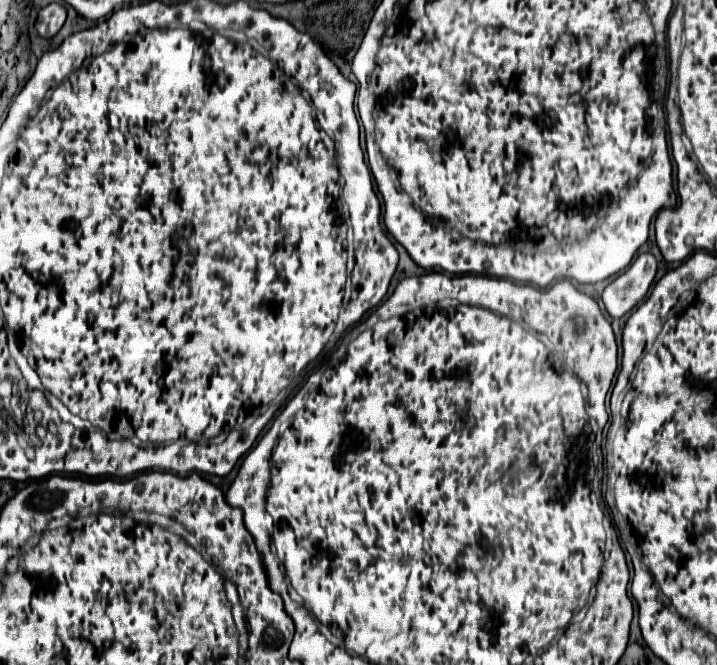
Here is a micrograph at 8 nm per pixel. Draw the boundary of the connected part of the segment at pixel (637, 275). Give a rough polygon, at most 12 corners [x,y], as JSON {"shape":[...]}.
{"shape":[[653,254],[605,288],[611,318],[623,318],[645,298],[657,269]]}

